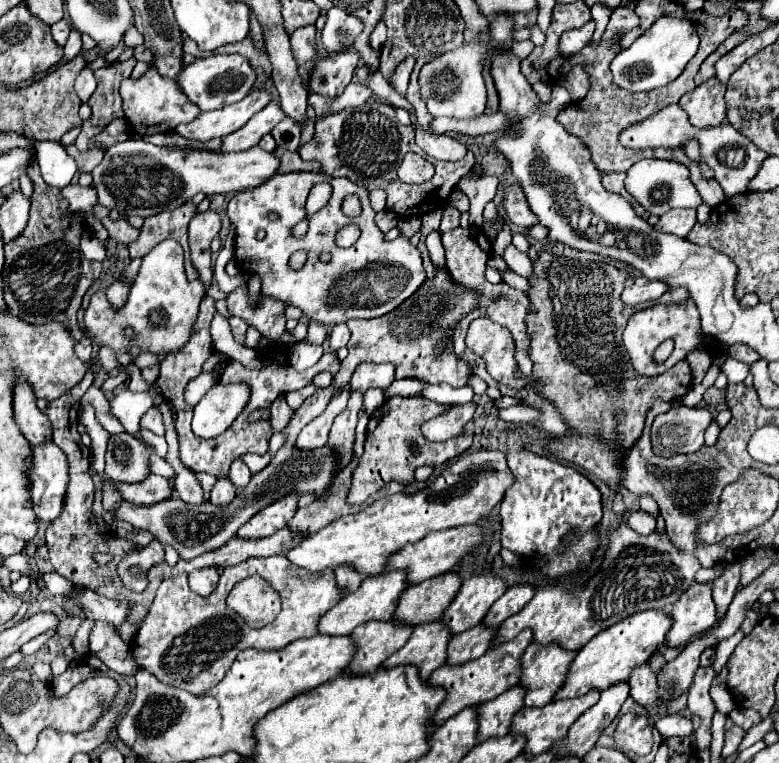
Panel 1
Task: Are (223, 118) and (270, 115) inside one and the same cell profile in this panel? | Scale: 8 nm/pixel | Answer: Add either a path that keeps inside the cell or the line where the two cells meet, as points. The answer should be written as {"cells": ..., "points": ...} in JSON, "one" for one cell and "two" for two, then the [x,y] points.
{"cells":"two","points":[[222,139],[225,136],[231,135],[234,131],[239,131],[256,113],[259,113],[275,98]]}

